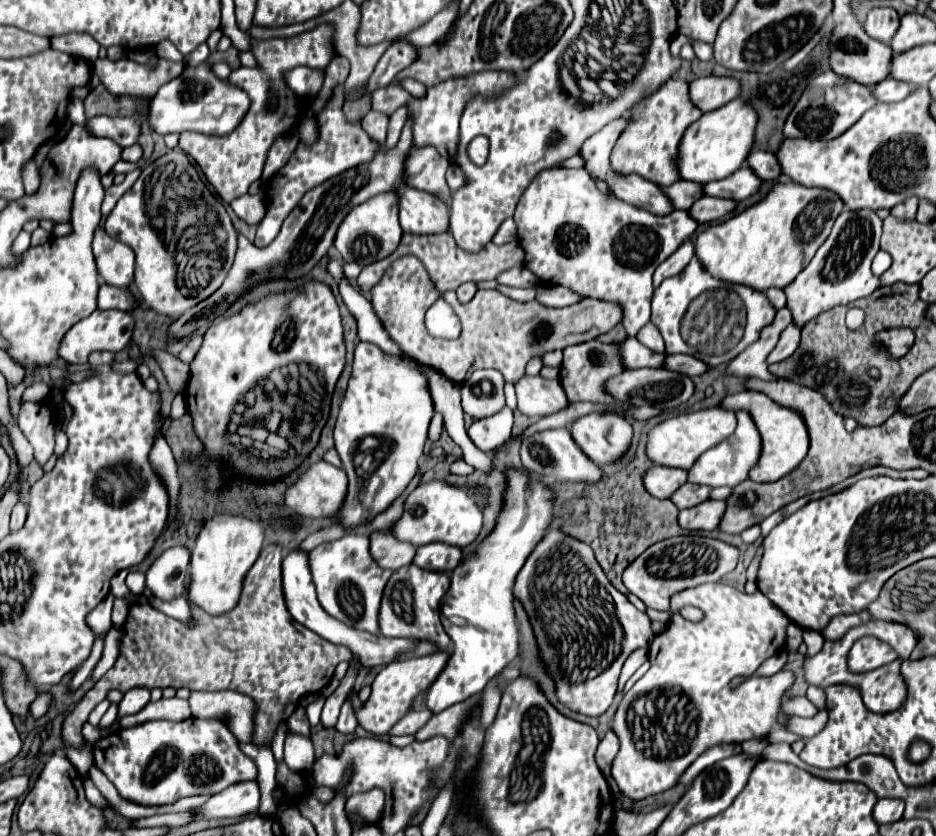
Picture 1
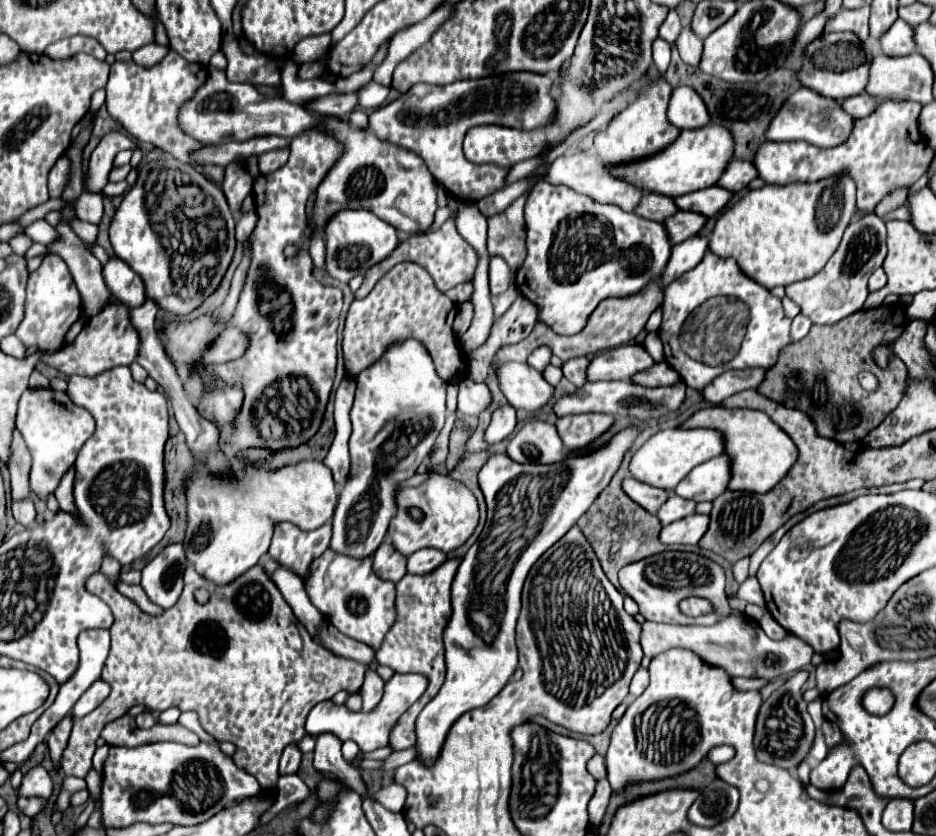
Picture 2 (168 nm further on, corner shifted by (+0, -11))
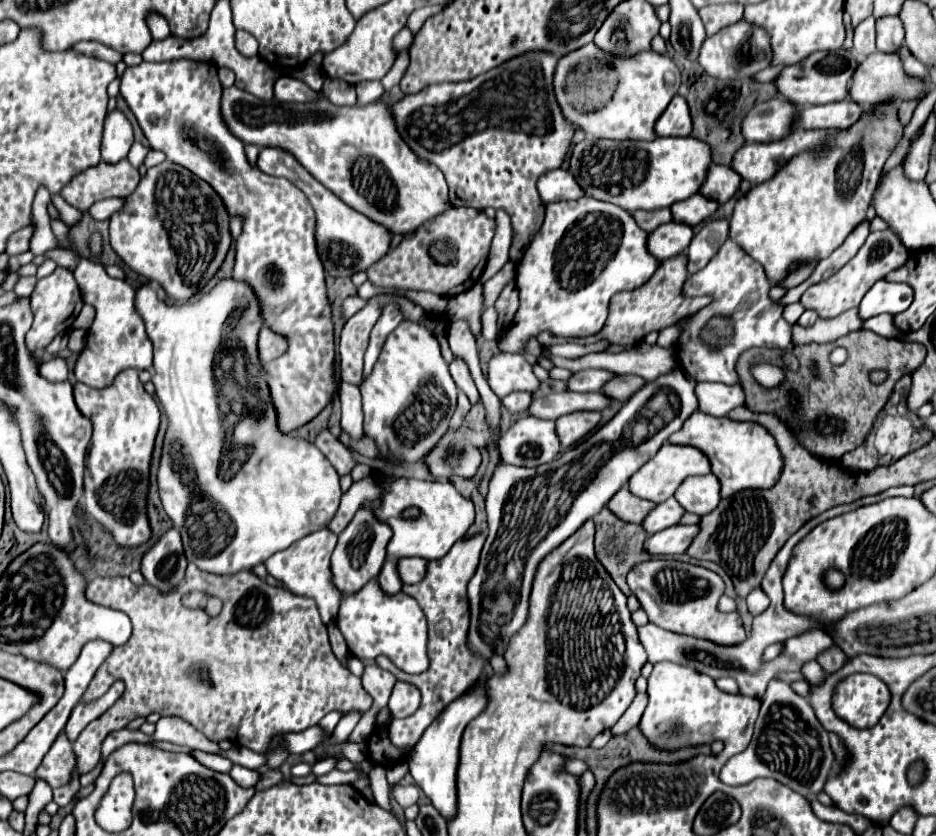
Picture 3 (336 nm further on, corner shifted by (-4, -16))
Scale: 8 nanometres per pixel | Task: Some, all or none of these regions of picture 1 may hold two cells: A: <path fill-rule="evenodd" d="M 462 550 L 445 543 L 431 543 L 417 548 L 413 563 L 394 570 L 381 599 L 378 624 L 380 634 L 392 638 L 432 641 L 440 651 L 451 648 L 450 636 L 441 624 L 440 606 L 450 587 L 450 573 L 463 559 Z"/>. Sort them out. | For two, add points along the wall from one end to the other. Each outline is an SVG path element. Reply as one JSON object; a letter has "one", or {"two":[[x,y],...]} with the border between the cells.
{"A":{"two":[[413,563],[422,569],[445,571],[448,574]]}}

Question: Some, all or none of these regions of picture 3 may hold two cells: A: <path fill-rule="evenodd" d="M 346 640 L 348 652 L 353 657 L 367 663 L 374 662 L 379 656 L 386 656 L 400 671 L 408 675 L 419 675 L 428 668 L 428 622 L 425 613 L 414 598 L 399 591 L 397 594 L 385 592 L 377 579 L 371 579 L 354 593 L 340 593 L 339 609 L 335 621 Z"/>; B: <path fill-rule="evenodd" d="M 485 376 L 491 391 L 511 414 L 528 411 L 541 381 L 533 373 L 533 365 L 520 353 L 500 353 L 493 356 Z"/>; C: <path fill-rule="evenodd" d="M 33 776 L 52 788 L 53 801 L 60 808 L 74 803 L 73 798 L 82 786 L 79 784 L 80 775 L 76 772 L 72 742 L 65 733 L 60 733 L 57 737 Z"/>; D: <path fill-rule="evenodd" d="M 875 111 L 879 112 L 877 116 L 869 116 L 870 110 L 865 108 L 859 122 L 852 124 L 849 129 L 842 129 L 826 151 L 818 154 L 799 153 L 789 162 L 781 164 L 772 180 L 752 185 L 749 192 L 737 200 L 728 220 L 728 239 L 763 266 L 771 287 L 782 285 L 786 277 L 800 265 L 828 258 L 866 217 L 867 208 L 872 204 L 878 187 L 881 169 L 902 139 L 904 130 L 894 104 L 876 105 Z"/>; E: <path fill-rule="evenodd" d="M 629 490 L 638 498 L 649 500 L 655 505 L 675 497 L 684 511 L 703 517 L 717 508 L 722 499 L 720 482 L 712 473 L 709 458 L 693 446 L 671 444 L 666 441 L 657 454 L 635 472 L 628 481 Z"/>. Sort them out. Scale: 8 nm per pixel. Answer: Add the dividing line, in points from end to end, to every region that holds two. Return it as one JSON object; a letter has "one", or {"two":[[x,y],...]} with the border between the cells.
{"A":"one","B":{"two":[[533,395],[526,391],[513,391],[501,399]]},"C":{"two":[[75,772],[65,784],[52,789]]},"D":"one","E":{"two":[[711,473],[689,475],[675,490],[674,496]]}}

